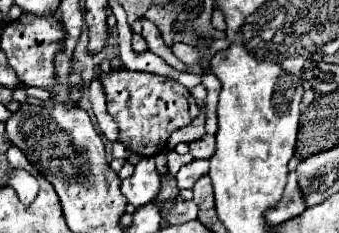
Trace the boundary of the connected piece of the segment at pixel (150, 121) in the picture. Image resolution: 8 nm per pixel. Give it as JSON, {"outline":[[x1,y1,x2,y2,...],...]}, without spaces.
{"outline":[[130,69,102,75,102,85,108,91,108,113,120,127,118,141,142,157,154,157,166,149,172,131,190,125,188,97,190,91,178,81,152,73,138,73]]}

